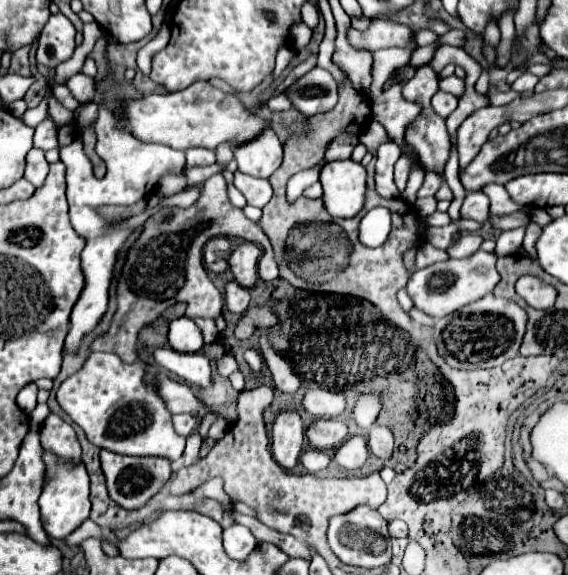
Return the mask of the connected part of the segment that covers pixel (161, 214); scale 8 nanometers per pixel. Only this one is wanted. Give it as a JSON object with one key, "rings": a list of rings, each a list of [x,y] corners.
{"rings":[[[215,174],[205,182],[201,198],[191,208],[161,208],[153,214],[127,254],[127,262],[117,286],[117,314],[109,332],[97,338],[91,350],[115,352],[123,362],[137,360],[137,336],[141,328],[153,324],[175,302],[197,302],[197,316],[215,318],[223,310],[223,296],[209,280],[203,266],[203,246],[215,236],[235,236],[263,248],[259,260],[261,280],[275,280],[279,266],[273,256],[271,242],[257,222],[251,222],[243,210],[235,208],[227,196],[227,182],[223,174]]]}

